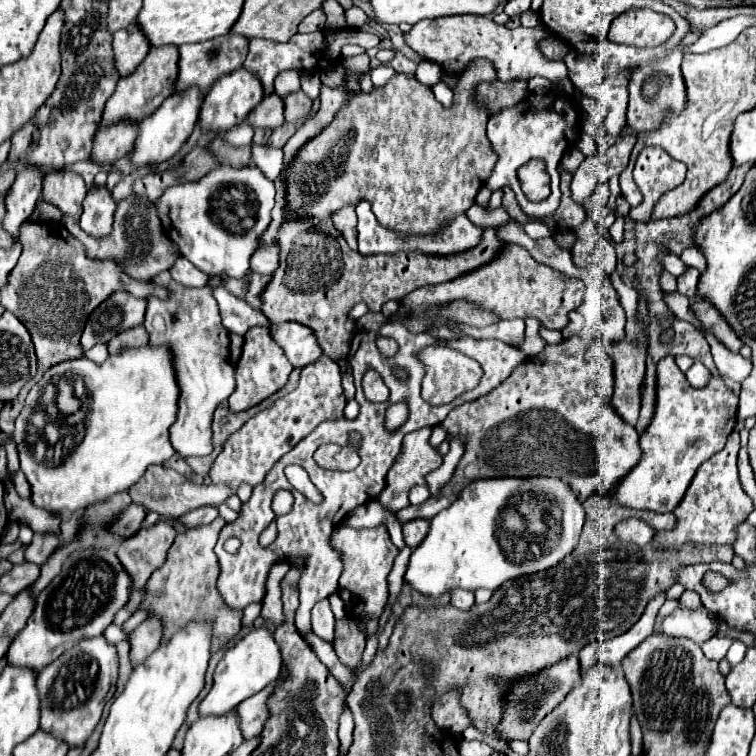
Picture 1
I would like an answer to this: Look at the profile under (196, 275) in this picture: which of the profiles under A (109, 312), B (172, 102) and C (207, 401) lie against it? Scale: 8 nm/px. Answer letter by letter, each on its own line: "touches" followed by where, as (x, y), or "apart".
A: apart
B: apart
C: touches (191, 286)

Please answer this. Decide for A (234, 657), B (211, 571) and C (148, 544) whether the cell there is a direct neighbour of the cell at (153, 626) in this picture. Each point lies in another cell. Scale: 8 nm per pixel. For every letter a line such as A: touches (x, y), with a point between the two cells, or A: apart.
A: apart
B: touches (161, 626)
C: apart

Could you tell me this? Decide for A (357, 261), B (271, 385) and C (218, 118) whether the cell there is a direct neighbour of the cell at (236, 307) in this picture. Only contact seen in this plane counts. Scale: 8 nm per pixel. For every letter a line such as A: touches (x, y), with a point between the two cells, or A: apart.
A: touches (264, 316)
B: touches (255, 325)
C: apart

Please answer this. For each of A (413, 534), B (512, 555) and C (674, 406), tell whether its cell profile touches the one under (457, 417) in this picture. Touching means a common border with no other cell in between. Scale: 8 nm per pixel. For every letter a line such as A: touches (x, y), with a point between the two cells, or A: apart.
A: touches (416, 519)
B: touches (512, 477)
C: touches (631, 467)

